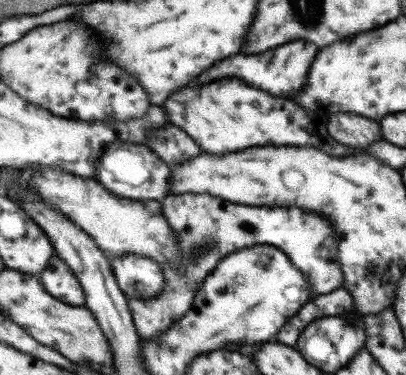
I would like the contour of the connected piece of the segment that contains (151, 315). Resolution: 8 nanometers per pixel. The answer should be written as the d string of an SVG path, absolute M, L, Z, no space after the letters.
M171 194L162 201L162 204L164 216L169 220L169 226L173 228L179 240L177 252L181 254L181 259L177 259L179 262L177 265L173 265L171 261L161 264L165 280L167 280L163 293L149 299L131 298L129 300L137 331L143 340L156 340L164 336L173 324L184 319L184 316L194 308L195 298L200 288L204 286L205 279L212 274L221 260L229 254L255 246L255 244L269 244L269 246L282 249L288 255L288 259L305 275L305 279L309 281L309 289L315 294L322 295L341 286L343 276L341 276L341 270L339 270L341 266L337 260L337 248L335 248L337 242L333 238L333 228L329 220L321 214L313 214L297 206L265 206L265 208L237 206L232 201L210 194Z

